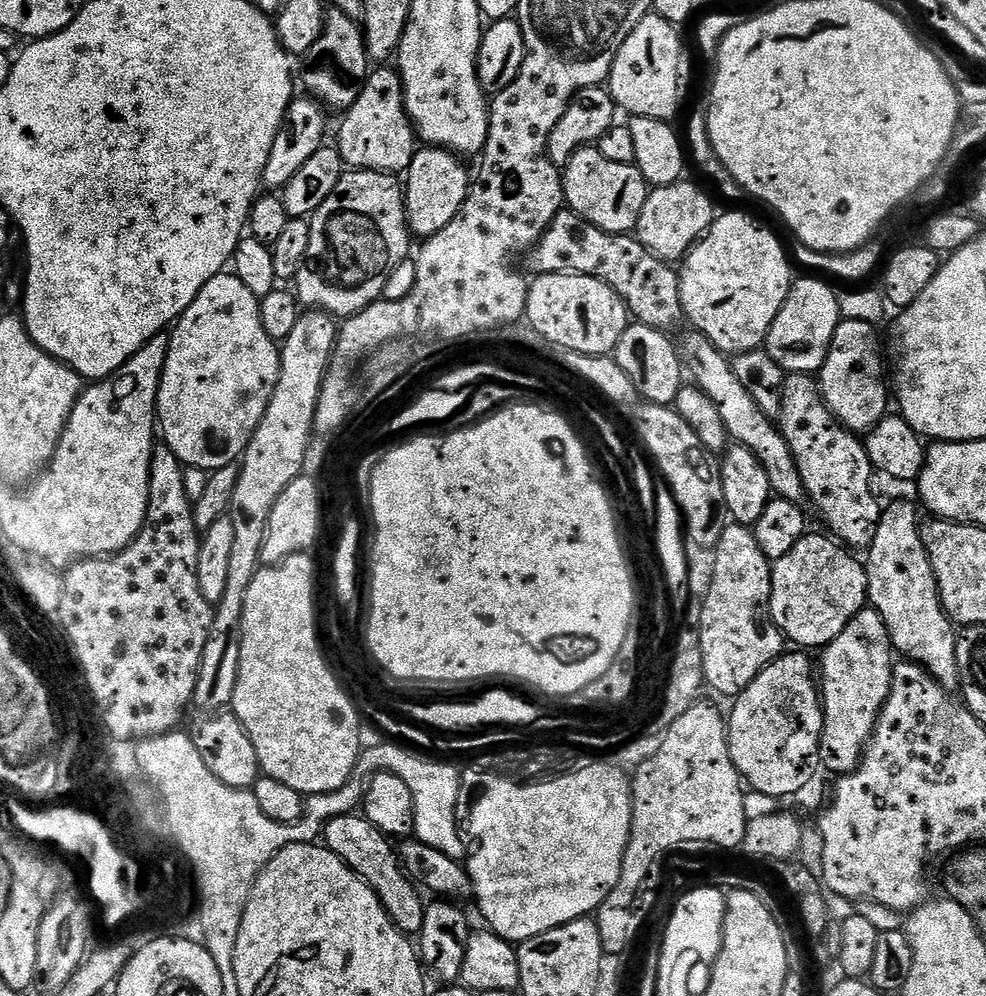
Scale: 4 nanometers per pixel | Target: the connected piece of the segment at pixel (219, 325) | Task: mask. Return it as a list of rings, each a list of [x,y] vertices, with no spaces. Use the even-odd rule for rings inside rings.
[[[221,274],[210,278],[210,282],[206,282],[206,286],[202,286],[198,298],[194,298],[194,302],[190,302],[188,309],[180,315],[179,320],[171,329],[168,341],[168,357],[166,358],[166,366],[160,379],[160,389],[156,399],[156,414],[158,417],[158,432],[163,443],[185,466],[203,468],[205,472],[211,474],[217,472],[222,466],[233,463],[237,458],[243,457],[245,448],[252,441],[252,435],[255,434],[265,410],[268,409],[268,399],[271,398],[272,391],[276,388],[276,383],[280,377],[280,348],[277,341],[272,340],[270,334],[266,334],[266,326],[262,326],[260,301],[261,297],[250,294],[246,282],[239,280],[235,274]],[[212,436],[217,436],[224,443],[224,448],[212,448]]]

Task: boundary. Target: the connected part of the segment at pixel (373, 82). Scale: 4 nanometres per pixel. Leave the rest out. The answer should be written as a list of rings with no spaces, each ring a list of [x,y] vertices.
[[[380,66],[369,71],[362,94],[343,113],[338,147],[345,165],[365,172],[407,173],[418,151],[418,137],[404,109],[404,86],[395,67]]]

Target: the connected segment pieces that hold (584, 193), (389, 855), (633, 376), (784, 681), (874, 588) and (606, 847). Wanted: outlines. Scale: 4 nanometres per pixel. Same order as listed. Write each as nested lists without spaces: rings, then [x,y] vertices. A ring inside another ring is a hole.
[[[596,146],[577,150],[563,165],[562,179],[567,207],[586,222],[617,234],[628,234],[635,229],[650,191],[635,164],[610,162]]]
[[[360,815],[339,816],[328,821],[324,825],[322,833],[323,843],[338,858],[346,861],[376,891],[382,906],[388,911],[390,918],[401,932],[405,934],[419,933],[426,905],[425,898],[420,897],[421,889],[405,872],[394,844],[392,848],[393,841],[373,819],[367,815],[364,815],[365,817]]]
[[[639,322],[629,323],[614,353],[615,362],[628,376],[630,382],[648,404],[675,405],[678,390],[686,383],[686,372],[677,345],[671,335],[659,328]],[[685,376],[685,377],[684,377]]]
[[[804,650],[785,651],[772,664],[767,664],[742,690],[739,696],[731,701],[732,713],[726,716],[728,730],[728,749],[741,781],[749,789],[761,792],[764,796],[792,796],[800,792],[816,776],[816,768],[821,767],[820,739],[824,725],[824,706],[820,699],[817,677],[814,675],[814,660]]]
[[[908,500],[883,505],[872,544],[866,550],[868,604],[886,622],[892,647],[904,655],[901,657],[905,661],[922,665],[943,688],[956,690],[960,686],[956,657],[958,632],[940,601],[936,575],[922,542],[921,523],[922,516]]]
[[[618,765],[604,768],[587,768],[571,772],[568,780],[556,780],[556,784],[544,784],[544,788],[535,786],[513,786],[513,784],[484,784],[484,791],[474,795],[474,806],[469,808],[462,820],[462,835],[470,851],[466,856],[466,867],[472,879],[472,896],[484,915],[489,929],[503,940],[519,942],[529,940],[538,934],[546,934],[546,930],[554,930],[554,926],[562,926],[566,922],[574,922],[591,917],[602,902],[618,886],[622,874],[622,858],[626,854],[628,839],[632,833],[632,781],[629,773]]]

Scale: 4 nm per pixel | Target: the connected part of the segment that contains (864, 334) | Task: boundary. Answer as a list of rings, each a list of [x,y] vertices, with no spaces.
[[[841,319],[838,330],[834,330],[834,342],[830,342],[826,362],[818,373],[820,392],[824,395],[826,406],[848,431],[857,434],[871,432],[872,427],[890,412],[890,384],[884,381],[884,352],[880,349],[880,336],[876,331],[877,325]]]

